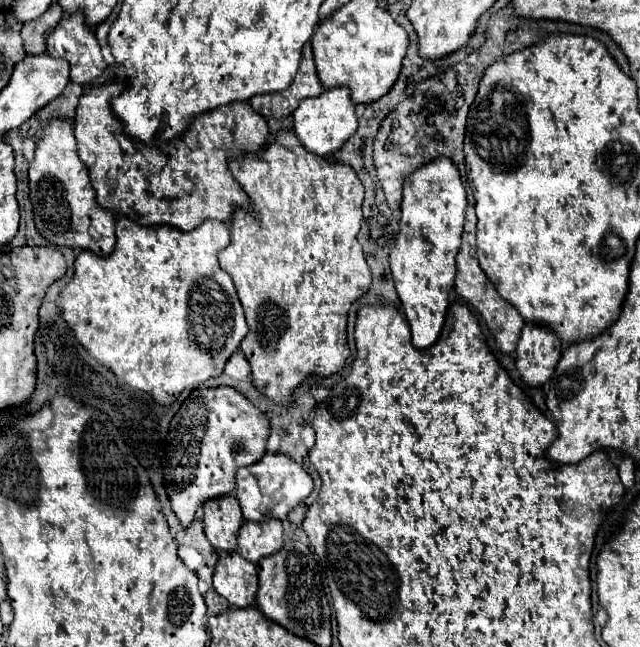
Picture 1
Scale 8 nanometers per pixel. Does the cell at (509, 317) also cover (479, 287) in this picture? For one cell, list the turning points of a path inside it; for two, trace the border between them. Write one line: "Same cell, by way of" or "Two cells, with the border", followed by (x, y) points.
Same cell, by way of (510, 315)

